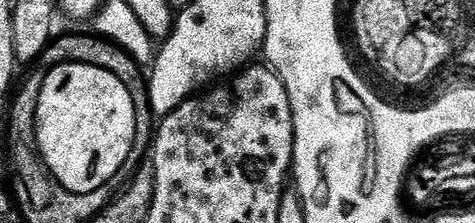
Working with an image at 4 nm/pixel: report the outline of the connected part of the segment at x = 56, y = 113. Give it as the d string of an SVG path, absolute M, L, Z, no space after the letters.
M62 64L61 66L51 67L44 75L42 92L38 96L38 112L36 113L36 146L43 156L44 162L50 168L52 175L66 187L72 194L82 194L94 192L95 189L102 188L103 185L111 180L130 156L130 150L135 140L135 116L138 108L122 80L114 76L111 70L104 70L101 66L91 66L90 64Z

